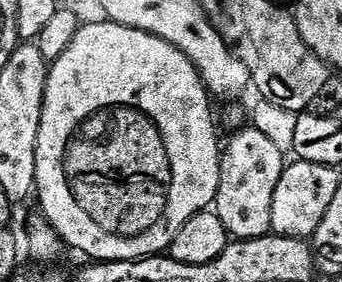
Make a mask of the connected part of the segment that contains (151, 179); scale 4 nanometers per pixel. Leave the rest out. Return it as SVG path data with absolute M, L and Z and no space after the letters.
M98 19L80 24L73 43L55 61L50 62L47 71L47 86L41 111L41 131L37 135L37 175L35 193L39 205L43 208L46 224L55 230L55 234L64 246L84 253L87 259L97 261L140 261L143 257L157 257L170 250L177 231L185 227L193 215L210 210L215 204L217 183L219 182L219 158L221 156L221 137L215 134L217 117L211 114L212 98L207 86L195 70L195 65L177 47L165 39L137 31L133 27L119 25L115 21Z

